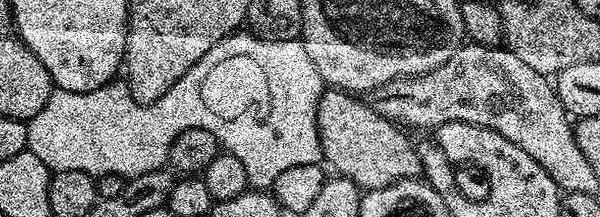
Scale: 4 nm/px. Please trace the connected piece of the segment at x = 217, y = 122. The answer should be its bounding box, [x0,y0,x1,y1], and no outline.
[26,31,324,191]

